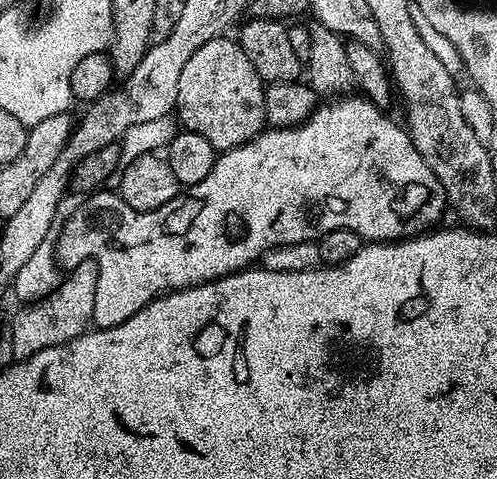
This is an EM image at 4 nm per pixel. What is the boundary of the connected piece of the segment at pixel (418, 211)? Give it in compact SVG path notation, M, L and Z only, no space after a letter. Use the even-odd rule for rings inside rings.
M340 96L329 106L317 105L312 115L308 117L303 126L291 126L290 128L265 129L263 132L251 138L246 144L235 146L233 150L223 151L217 157L214 168L210 168L210 176L202 180L202 184L194 184L187 187L170 204L162 204L162 208L150 212L138 212L122 200L119 193L108 191L108 188L101 189L91 196L85 197L84 202L76 211L69 213L64 219L64 226L61 228L60 238L56 244L57 259L72 258L73 263L94 260L100 265L98 276L98 288L94 300L93 323L97 327L107 328L122 324L122 320L130 320L134 312L138 312L146 304L150 304L161 294L170 294L173 290L184 290L188 286L197 286L203 282L213 282L227 274L236 274L240 270L247 270L253 264L259 263L260 257L275 246L286 244L298 244L299 242L314 242L320 239L326 232L334 232L334 228L350 228L350 232L358 232L361 240L368 242L398 242L402 238L414 238L417 234L425 233L437 225L436 222L443 216L448 206L448 197L434 172L430 172L430 164L422 156L418 156L418 148L414 148L412 138L407 129L400 126L392 118L387 118L385 111L376 106L363 96Z

